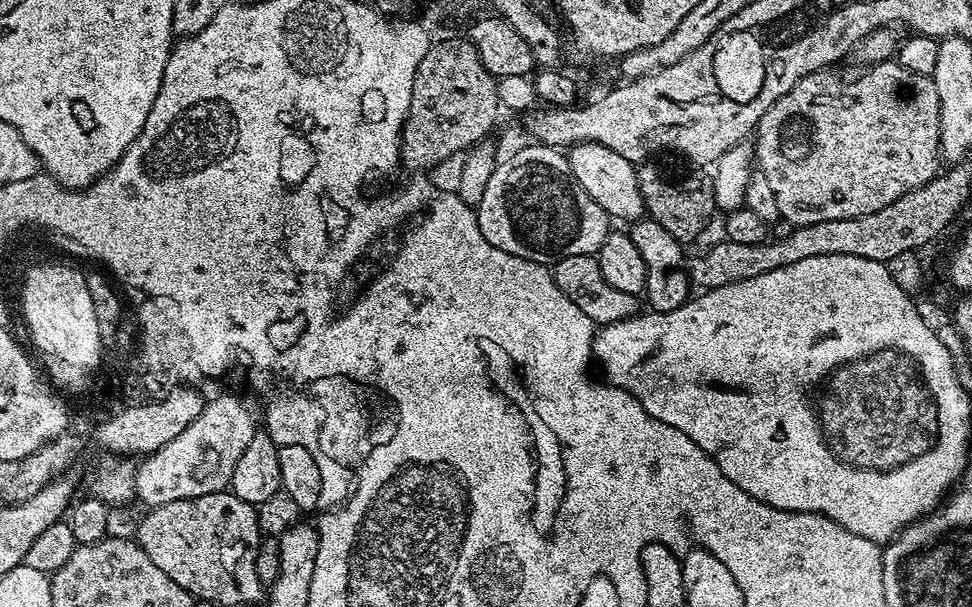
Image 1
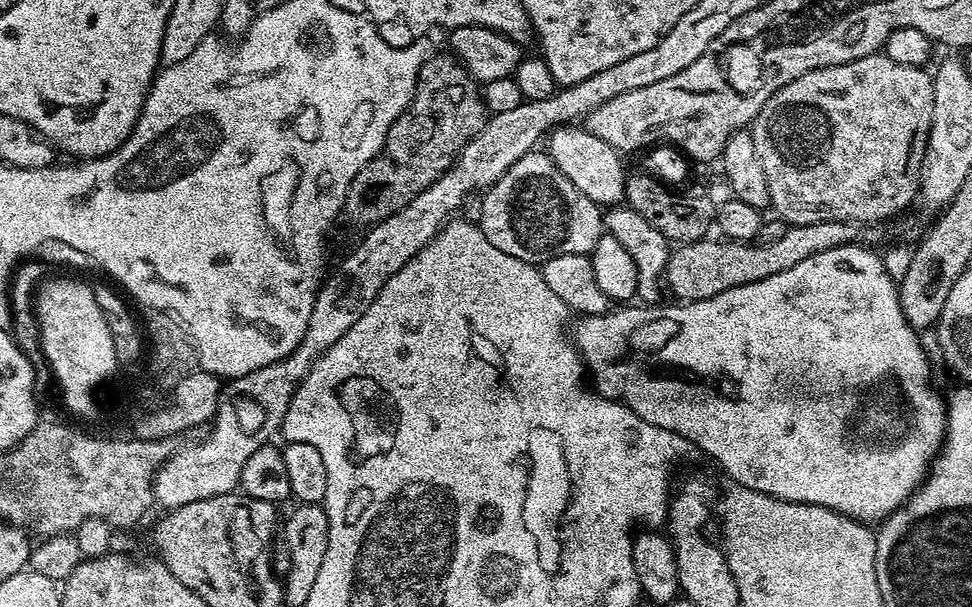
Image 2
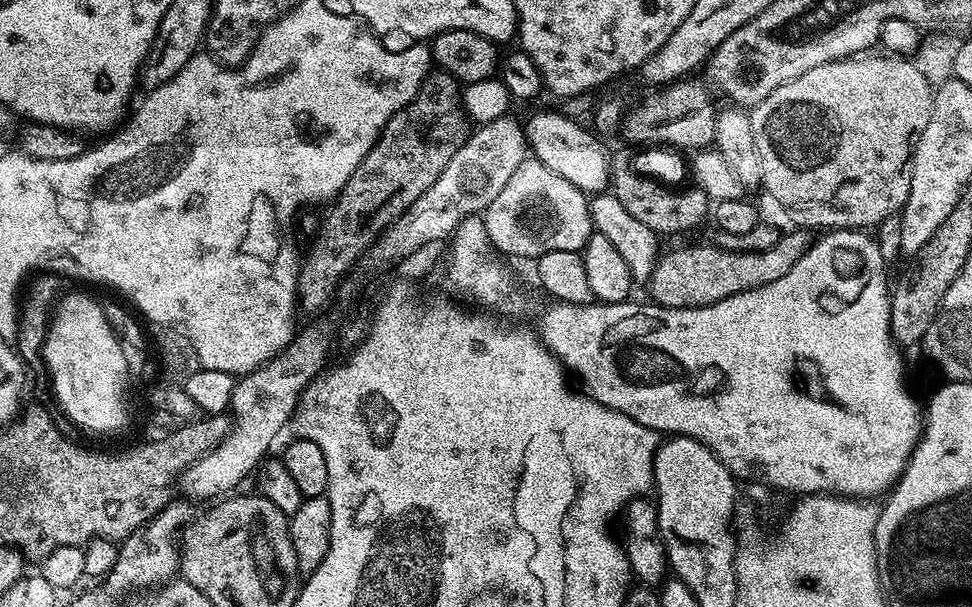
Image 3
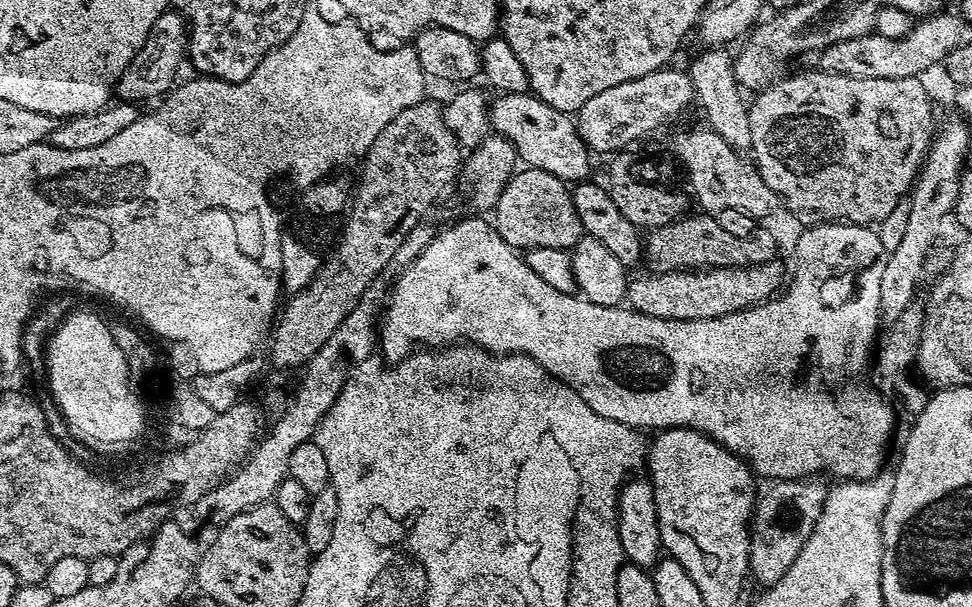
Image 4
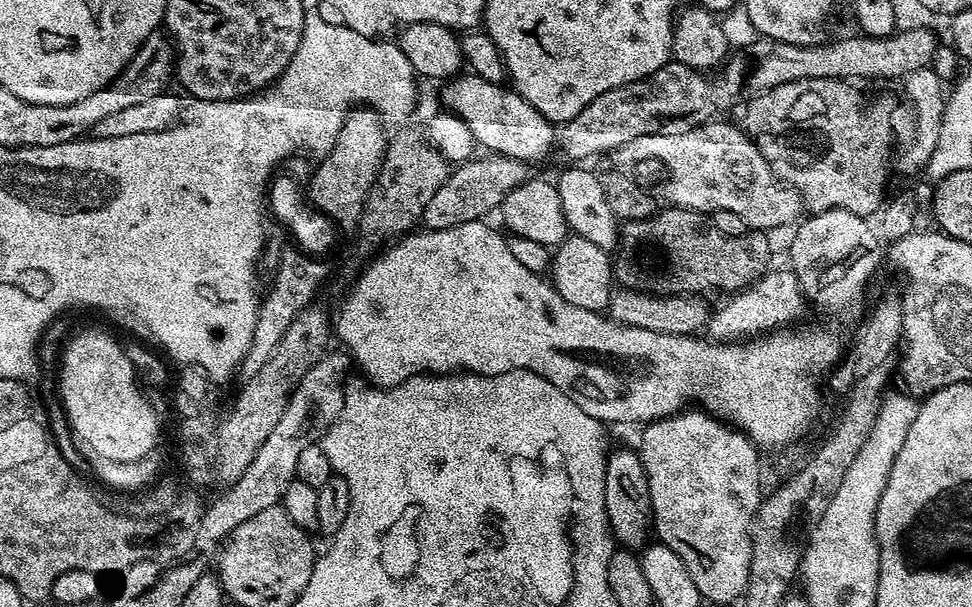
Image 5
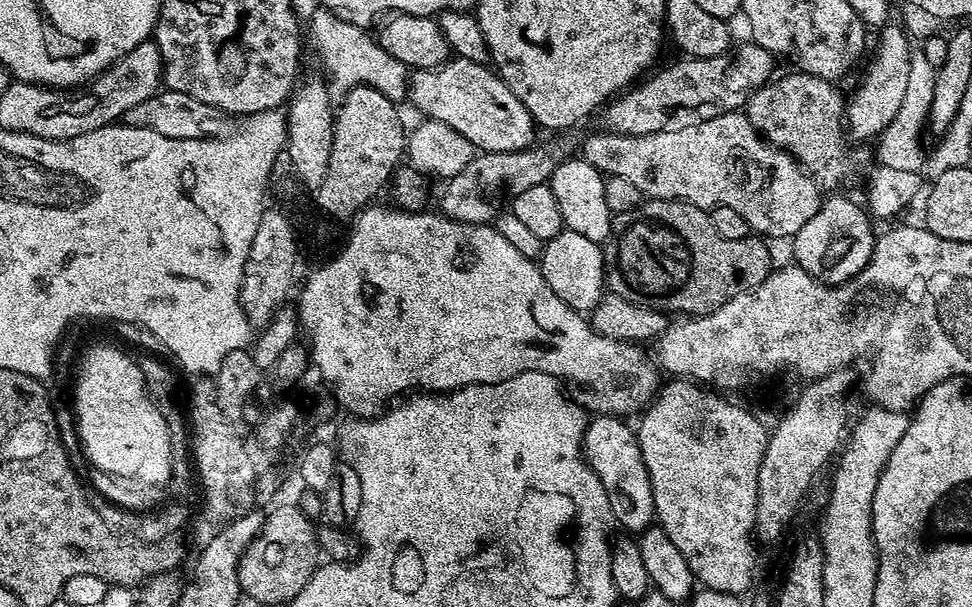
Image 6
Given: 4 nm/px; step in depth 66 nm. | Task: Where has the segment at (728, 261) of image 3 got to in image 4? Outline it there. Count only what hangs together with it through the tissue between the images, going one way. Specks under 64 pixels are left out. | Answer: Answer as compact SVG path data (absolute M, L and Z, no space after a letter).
M783 259L764 260L760 264L739 266L700 266L695 270L654 272L629 279L627 307L667 320L697 320L716 318L722 314L737 312L754 304L771 300L781 291L784 276Z

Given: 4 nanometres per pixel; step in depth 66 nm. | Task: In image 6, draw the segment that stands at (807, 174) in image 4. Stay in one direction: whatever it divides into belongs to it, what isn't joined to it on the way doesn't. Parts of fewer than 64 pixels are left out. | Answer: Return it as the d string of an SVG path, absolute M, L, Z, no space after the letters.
M792 70L789 76L762 85L746 100L746 115L756 131L768 143L792 155L796 163L825 189L850 179L856 160L860 164L868 160L866 153L855 156L848 149L850 140L844 121L846 100L836 88L839 87L833 81Z

